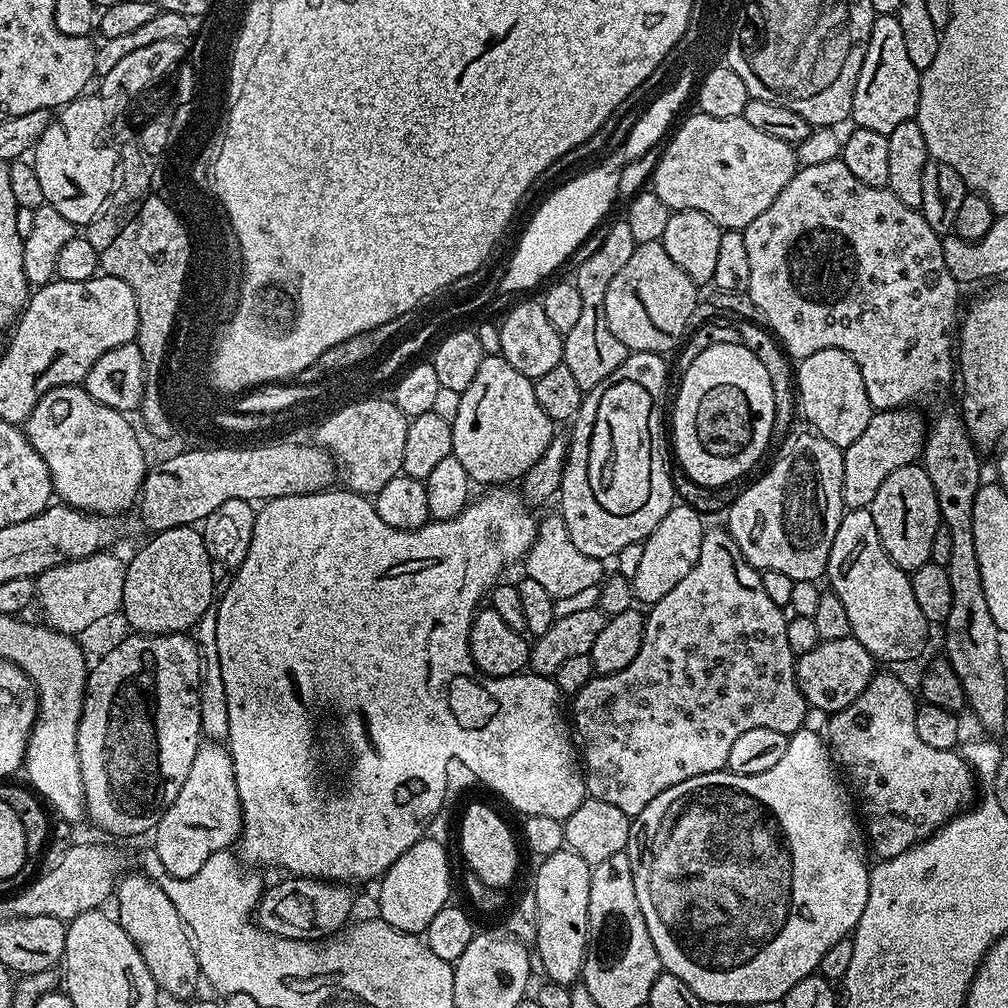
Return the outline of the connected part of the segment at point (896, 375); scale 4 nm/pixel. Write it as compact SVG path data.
M842 159L822 162L819 166L797 167L794 178L782 186L782 194L742 229L746 238L746 251L750 258L750 286L746 295L766 314L766 325L782 345L785 353L792 358L803 358L818 350L842 350L854 358L862 370L862 382L866 382L866 394L873 409L899 410L908 400L924 400L943 388L948 388L954 380L954 329L958 324L956 303L960 300L961 285L946 268L941 244L941 233L930 230L930 222L919 210L906 206L896 195L886 188L871 188L866 182L858 182Z

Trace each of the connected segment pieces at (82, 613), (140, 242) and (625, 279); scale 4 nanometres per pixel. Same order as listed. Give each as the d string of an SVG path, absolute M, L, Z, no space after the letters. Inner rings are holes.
M101 550L96 555L81 560L67 560L66 563L54 566L35 577L34 600L38 608L40 604L44 611L43 619L47 627L55 628L57 632L77 634L98 618L121 610L126 564L123 559L120 561L118 557L111 556L112 554L111 551Z
M148 200L140 220L128 227L123 236L110 240L100 253L99 271L106 276L125 280L134 290L138 302L138 330L134 343L142 350L144 363L144 393L138 416L144 419L144 428L156 440L168 440L175 434L177 425L167 414L161 396L162 373L168 358L176 318L180 312L180 280L183 280L184 264L187 259L187 241L176 216L160 204L160 200Z
M661 241L637 244L634 254L630 254L630 259L626 261L626 266L622 266L618 274L614 274L610 286L606 289L606 326L610 326L610 334L614 334L618 342L626 345L629 353L671 353L681 347L689 331L688 323L696 312L696 292L698 285L692 281L690 274L686 274L686 270L682 270L682 266L674 263L674 258L670 258L670 254L666 254Z

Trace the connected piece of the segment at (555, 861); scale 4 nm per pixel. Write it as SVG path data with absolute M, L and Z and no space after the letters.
M567 850L545 856L537 864L540 865L536 868L534 885L538 898L534 947L540 955L540 964L545 974L556 984L572 986L581 979L584 971L592 868L582 858L578 858L578 854Z

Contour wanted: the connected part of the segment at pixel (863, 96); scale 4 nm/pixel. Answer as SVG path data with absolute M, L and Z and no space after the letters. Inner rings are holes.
M899 15L877 16L870 30L866 58L856 79L851 123L857 128L874 130L878 134L889 136L894 126L902 126L902 122L913 119L920 97L920 73L921 69L910 62L906 38L902 38Z

